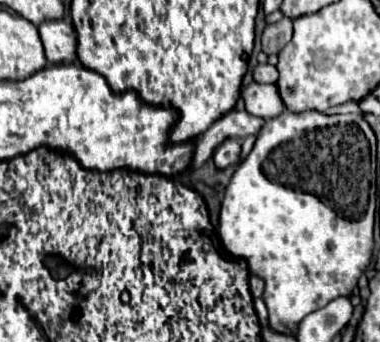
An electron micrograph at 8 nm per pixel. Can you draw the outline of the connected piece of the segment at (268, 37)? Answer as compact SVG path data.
M282 17L278 23L274 25L266 25L264 29L264 35L262 35L262 51L266 55L272 55L272 53L280 53L282 47L286 47L292 39L292 21L288 17Z

